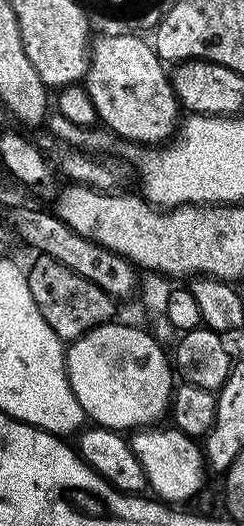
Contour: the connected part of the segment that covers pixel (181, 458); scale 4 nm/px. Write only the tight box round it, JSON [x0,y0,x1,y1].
[129,427,209,503]

